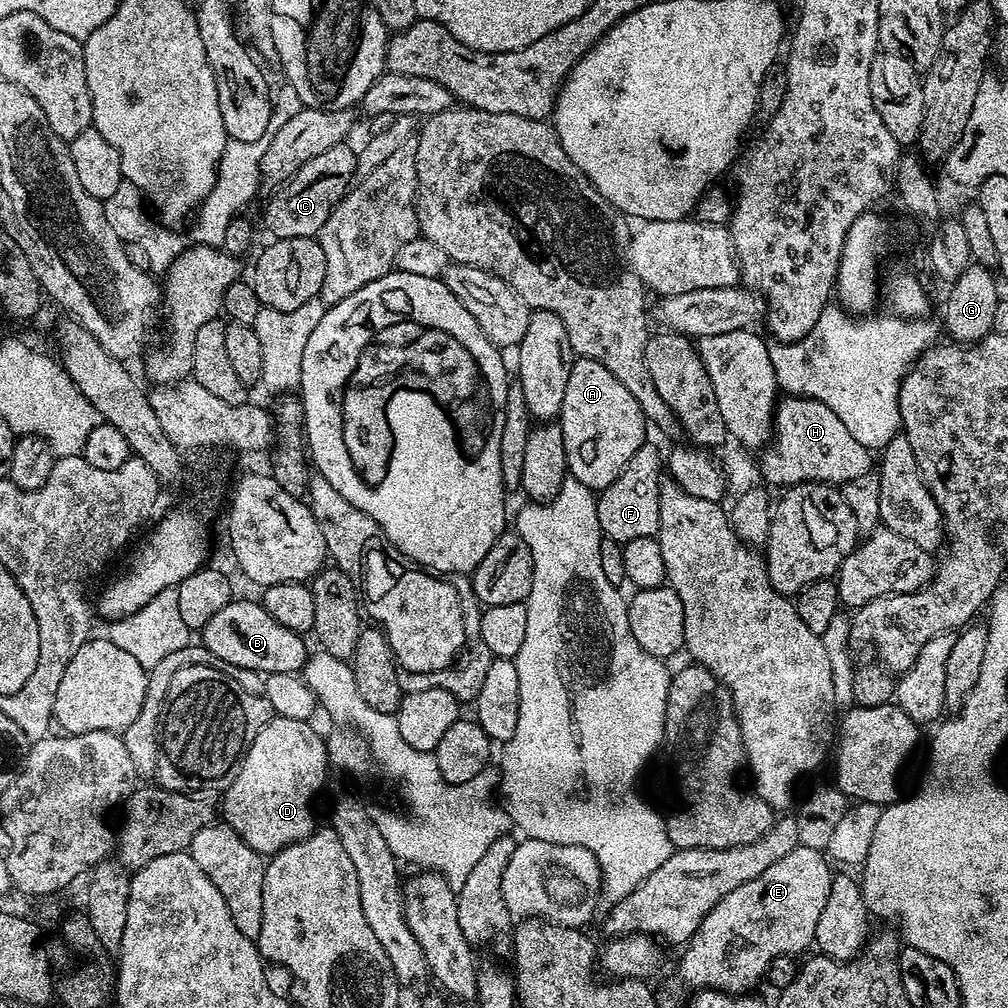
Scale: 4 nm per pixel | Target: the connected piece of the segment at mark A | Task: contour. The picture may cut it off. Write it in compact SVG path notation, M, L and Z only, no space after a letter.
M573 359L570 382L566 382L566 394L568 396L562 398L562 410L558 423L562 426L562 438L566 442L569 477L593 490L610 486L610 482L614 482L614 478L622 474L626 462L634 458L634 450L638 450L646 442L646 436L644 436L646 421L642 410L638 402L634 402L634 394L630 394L630 390L626 390L626 386L602 362L594 360Z

